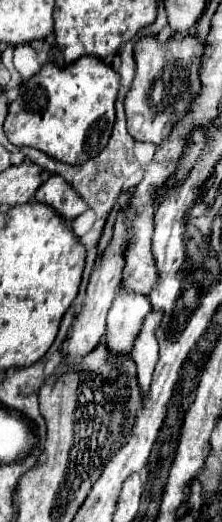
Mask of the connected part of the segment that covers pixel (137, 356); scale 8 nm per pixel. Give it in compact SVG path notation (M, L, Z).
M149 312L143 330L139 332L139 338L135 342L135 350L131 352L131 358L137 364L137 376L139 376L139 386L143 392L149 390L151 374L157 362L157 342L155 342L155 326L159 324L159 312Z

